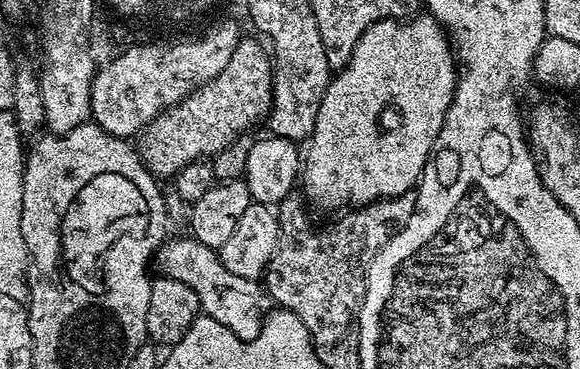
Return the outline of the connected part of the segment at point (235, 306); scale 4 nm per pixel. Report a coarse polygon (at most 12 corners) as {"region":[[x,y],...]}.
{"region":[[196,238],[157,251],[163,277],[194,288],[201,311],[239,338],[270,313],[267,290],[234,276]]}

